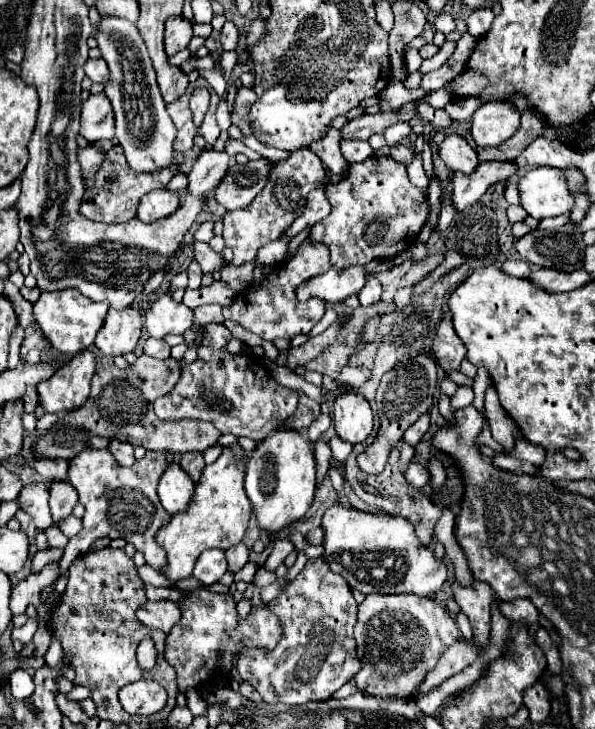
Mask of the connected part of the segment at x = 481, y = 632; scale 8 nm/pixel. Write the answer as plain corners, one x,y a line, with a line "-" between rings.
472,579
470,585
460,585
458,581
454,581
452,593
462,613
468,615
474,631
474,641
478,641
478,647
482,649
488,643
490,609
492,609
492,601
496,599
494,591
490,589
490,585
486,585
486,581

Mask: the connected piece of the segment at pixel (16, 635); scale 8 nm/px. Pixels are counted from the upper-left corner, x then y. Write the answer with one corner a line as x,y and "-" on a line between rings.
40,615
30,617
30,621
28,621
22,629
14,629
14,631
12,631
12,639
18,639
18,641
22,641
22,643
32,641
32,635
34,635
36,629
38,629
38,621
40,621

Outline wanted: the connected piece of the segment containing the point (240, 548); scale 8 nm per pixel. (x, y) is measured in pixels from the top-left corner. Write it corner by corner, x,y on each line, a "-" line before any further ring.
238,543
238,545
230,547
230,549
226,549
228,569
234,571
234,573
236,573
238,569
242,569
242,567
246,565
246,561
248,561
248,553
250,553
250,549
248,549
244,543

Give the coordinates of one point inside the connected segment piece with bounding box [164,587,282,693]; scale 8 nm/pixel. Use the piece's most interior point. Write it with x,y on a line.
202,645

